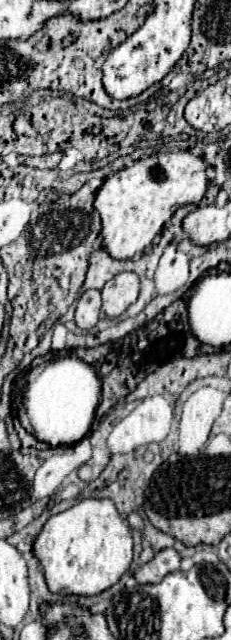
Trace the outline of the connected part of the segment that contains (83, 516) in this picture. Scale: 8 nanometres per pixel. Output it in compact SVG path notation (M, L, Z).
M82 499L74 507L52 515L34 541L46 583L56 595L100 595L112 587L132 563L132 533L112 499Z

